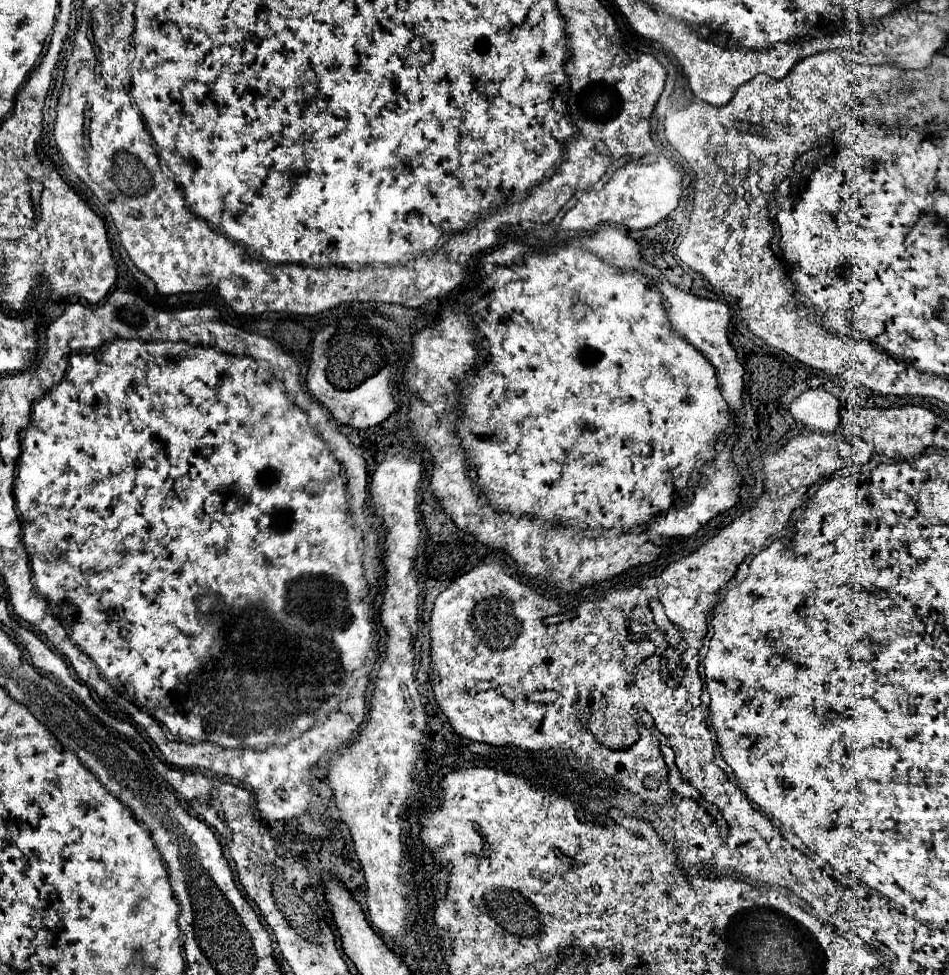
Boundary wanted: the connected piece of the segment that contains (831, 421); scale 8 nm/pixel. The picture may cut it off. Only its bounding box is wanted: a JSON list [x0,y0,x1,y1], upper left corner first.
[790,391,840,433]

